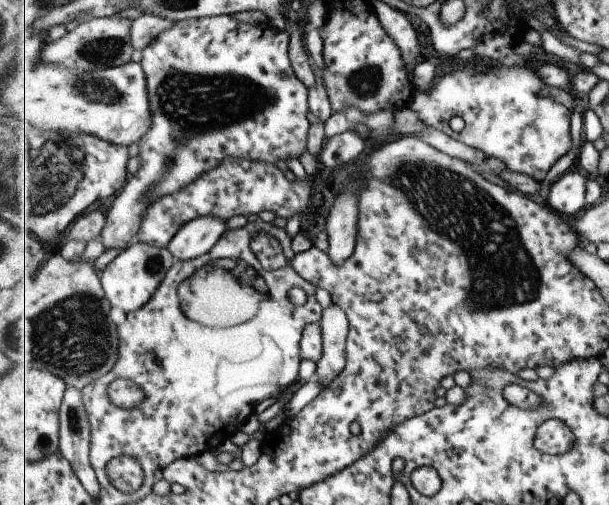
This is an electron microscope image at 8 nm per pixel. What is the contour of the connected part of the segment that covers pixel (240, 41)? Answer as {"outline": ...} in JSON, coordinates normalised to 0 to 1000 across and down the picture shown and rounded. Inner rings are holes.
{"outline":[[[355,32],[346,36],[328,36],[314,40],[299,40],[289,44],[286,53],[263,67],[246,91],[233,101],[232,127],[245,160],[245,188],[250,196],[251,216],[251,248],[241,259],[241,265],[227,283],[228,311],[232,313],[232,329],[222,345],[215,347],[212,358],[207,360],[205,374],[195,382],[195,388],[186,398],[179,420],[176,422],[176,440],[166,461],[166,479],[174,489],[195,489],[207,493],[213,487],[217,469],[227,465],[233,450],[238,422],[253,400],[294,378],[304,376],[319,356],[323,356],[332,345],[350,337],[363,327],[371,313],[391,313],[402,317],[420,317],[442,325],[456,327],[460,319],[473,319],[473,315],[489,315],[496,311],[496,303],[504,297],[507,281],[507,255],[511,253],[506,240],[506,172],[486,152],[483,133],[476,125],[476,65],[461,59],[450,50],[415,48],[384,42],[379,32]]]}

